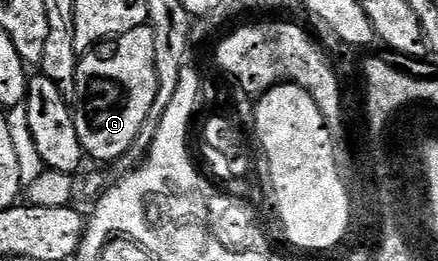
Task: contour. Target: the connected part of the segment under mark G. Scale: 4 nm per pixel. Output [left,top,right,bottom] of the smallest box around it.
[75,24,159,162]

